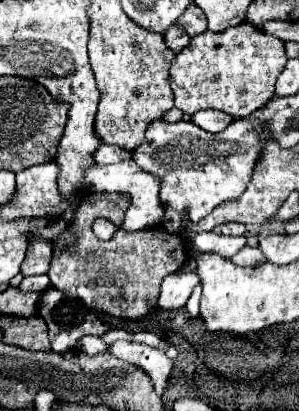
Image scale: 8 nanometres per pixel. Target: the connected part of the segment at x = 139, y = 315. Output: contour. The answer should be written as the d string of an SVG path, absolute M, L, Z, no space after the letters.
M85 191L83 201L75 211L75 219L67 227L75 237L71 245L63 239L55 241L49 279L51 285L63 291L69 299L79 299L87 307L99 313L107 313L121 319L143 319L157 307L161 279L165 275L181 271L191 259L191 239L181 233L171 233L163 225L145 227L137 231L117 229L111 241L99 241L91 225L95 217L107 217L117 227L123 225L123 217L131 205L127 193L93 193Z

